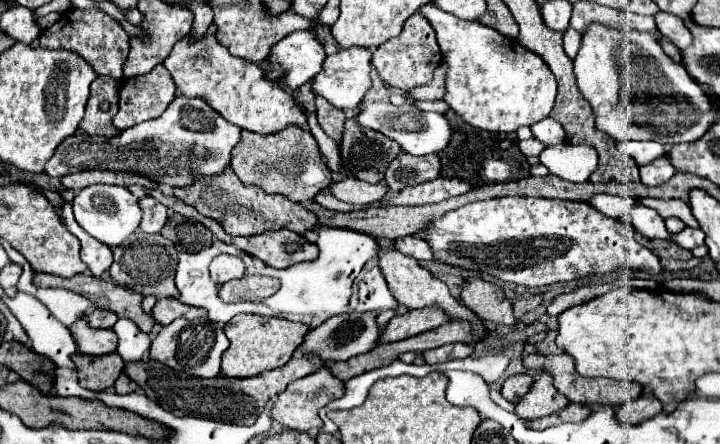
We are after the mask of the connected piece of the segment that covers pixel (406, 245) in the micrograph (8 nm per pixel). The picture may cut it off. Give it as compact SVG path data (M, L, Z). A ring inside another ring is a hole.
M419 235L401 237L401 239L395 241L395 247L397 247L401 253L405 253L405 255L415 257L417 261L433 261L433 259L435 259L429 243L427 243L423 237L419 237Z

